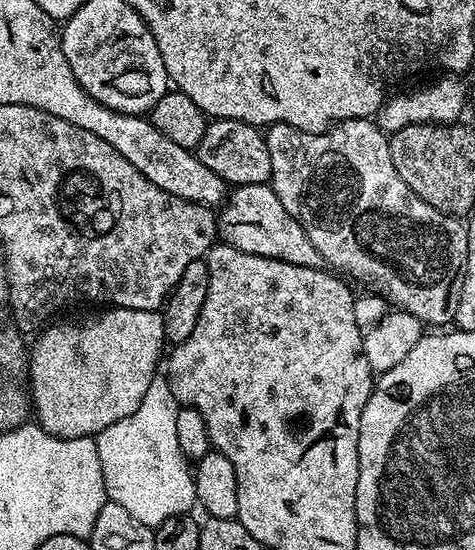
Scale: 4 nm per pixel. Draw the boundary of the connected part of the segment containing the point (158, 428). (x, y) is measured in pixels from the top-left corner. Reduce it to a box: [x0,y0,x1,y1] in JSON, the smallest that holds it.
[94,373,197,528]

